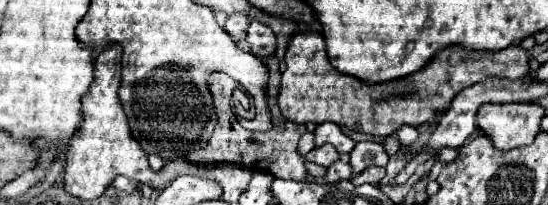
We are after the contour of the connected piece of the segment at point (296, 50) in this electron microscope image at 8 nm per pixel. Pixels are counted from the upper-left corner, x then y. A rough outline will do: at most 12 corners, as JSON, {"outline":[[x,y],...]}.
{"outline":[[319,34],[285,54],[279,108],[389,136],[431,122],[487,78],[529,74],[529,52],[441,50],[367,84],[335,70]]}

